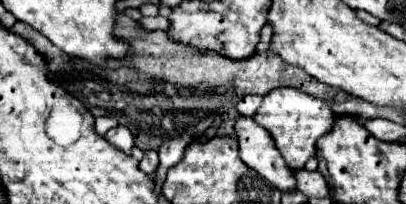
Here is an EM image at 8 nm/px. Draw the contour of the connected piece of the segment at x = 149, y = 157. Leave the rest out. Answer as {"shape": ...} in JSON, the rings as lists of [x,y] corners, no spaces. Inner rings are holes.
{"shape":[[[145,152],[143,160],[139,162],[139,168],[141,168],[147,176],[153,176],[157,164],[159,164],[159,160],[157,160],[157,152]]]}

